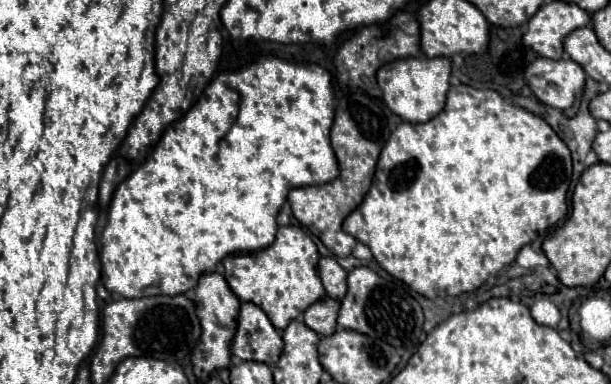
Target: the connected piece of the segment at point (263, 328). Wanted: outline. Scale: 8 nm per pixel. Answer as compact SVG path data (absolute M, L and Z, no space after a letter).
M243 303L239 325L231 343L231 353L243 361L261 361L273 365L283 351L283 339L269 317L253 303Z

